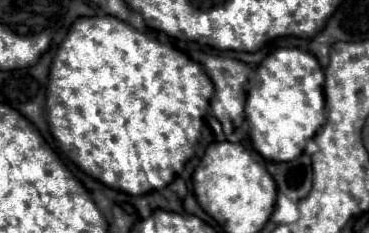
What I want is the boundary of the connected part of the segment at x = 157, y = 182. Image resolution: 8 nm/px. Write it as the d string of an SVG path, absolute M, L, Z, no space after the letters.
M114 16L78 18L60 44L48 82L45 112L60 150L88 176L132 196L168 186L192 158L214 92L200 64L170 44L160 44Z

